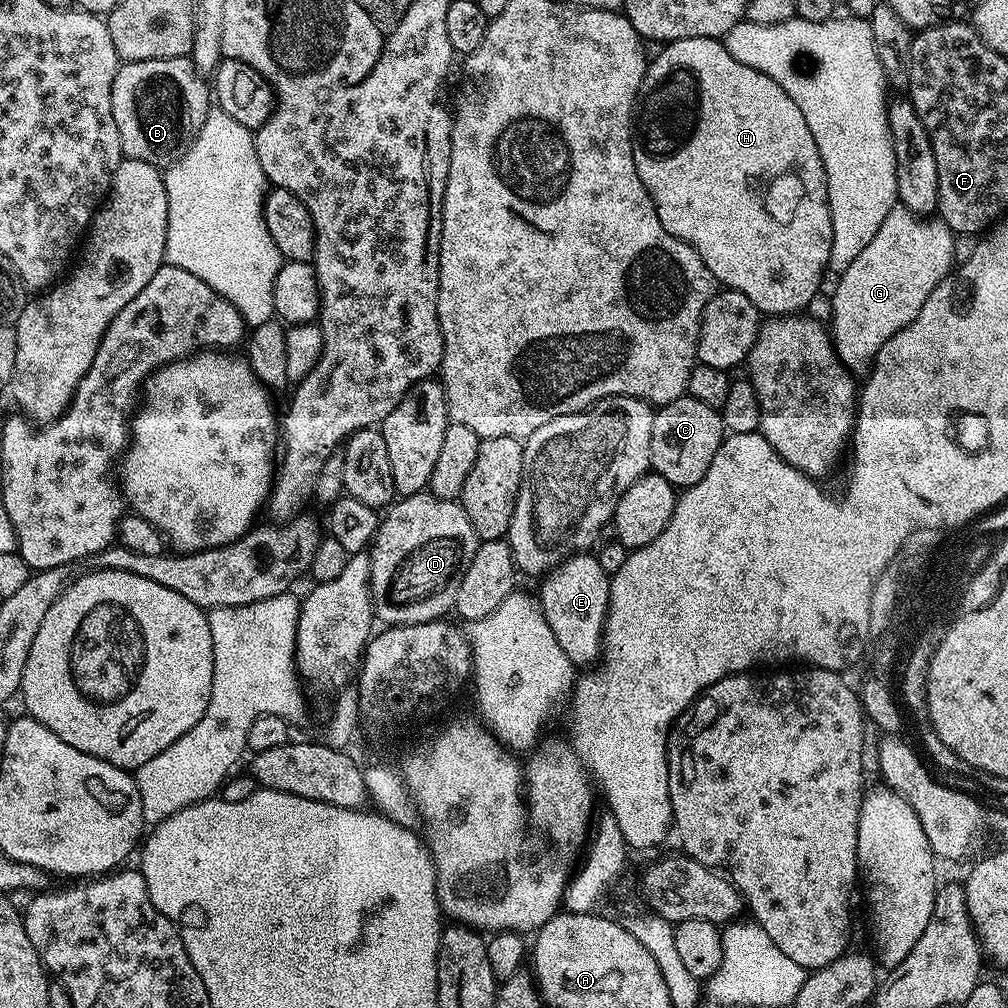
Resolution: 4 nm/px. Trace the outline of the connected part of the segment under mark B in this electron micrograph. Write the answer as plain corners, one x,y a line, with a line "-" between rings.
188,56
162,58
161,60
130,60
121,63
112,87
112,109
114,122
118,125
121,153
129,160
150,162
155,168
164,170
175,164
196,140
210,111
210,88
200,80

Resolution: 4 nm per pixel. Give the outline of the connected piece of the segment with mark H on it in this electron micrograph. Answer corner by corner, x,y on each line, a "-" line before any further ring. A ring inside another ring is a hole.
682,38
681,40
669,40
663,45
664,48
656,57
648,60
648,69
658,74
668,72
668,68
677,68
680,64
688,64
688,68
696,71
696,76
700,76
700,84
704,84
704,120
700,120
700,132
696,132
696,140
676,156
676,160
644,160
644,156
639,156
636,160
638,178
647,186
650,198
658,210
658,222
666,226
674,238
689,244
694,251
704,259
704,264
710,270
717,285
725,289
741,292
750,298
750,302
755,306
757,312
765,317
790,316
800,314
804,308
816,296
816,291
820,288
820,279
824,272
829,271
828,259
830,258
830,246
832,245
832,219
830,218
830,206
828,205
828,179
822,158
818,154
818,146
814,142
814,134
810,134
810,126
806,126
806,118
802,118
802,110
794,106
794,98
774,82
766,74
754,70
750,66
742,66
730,50
726,50
723,39
714,38

